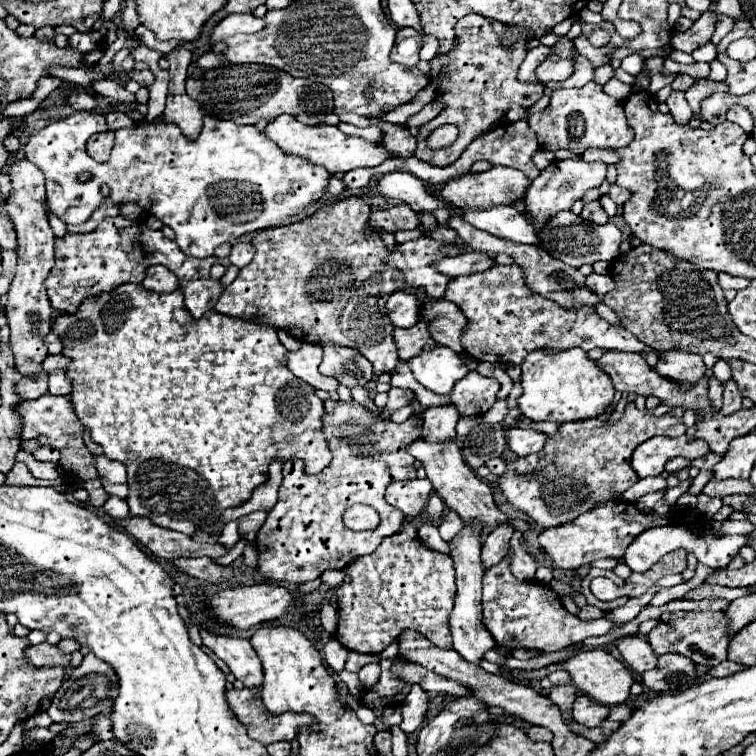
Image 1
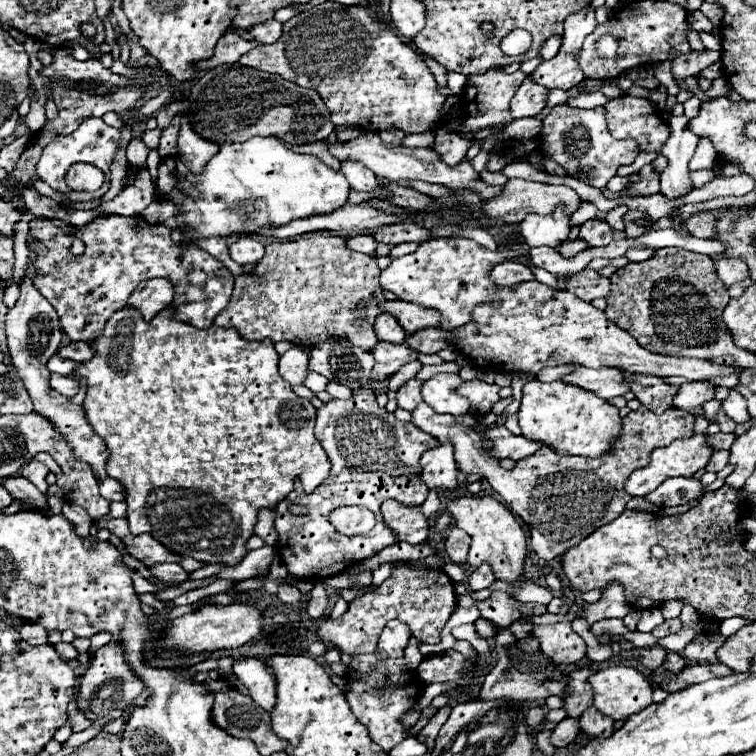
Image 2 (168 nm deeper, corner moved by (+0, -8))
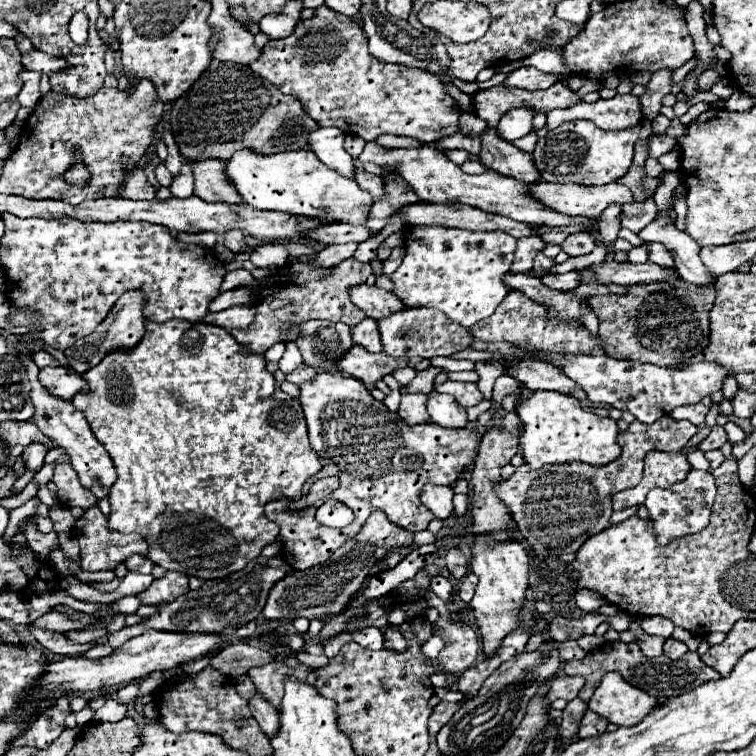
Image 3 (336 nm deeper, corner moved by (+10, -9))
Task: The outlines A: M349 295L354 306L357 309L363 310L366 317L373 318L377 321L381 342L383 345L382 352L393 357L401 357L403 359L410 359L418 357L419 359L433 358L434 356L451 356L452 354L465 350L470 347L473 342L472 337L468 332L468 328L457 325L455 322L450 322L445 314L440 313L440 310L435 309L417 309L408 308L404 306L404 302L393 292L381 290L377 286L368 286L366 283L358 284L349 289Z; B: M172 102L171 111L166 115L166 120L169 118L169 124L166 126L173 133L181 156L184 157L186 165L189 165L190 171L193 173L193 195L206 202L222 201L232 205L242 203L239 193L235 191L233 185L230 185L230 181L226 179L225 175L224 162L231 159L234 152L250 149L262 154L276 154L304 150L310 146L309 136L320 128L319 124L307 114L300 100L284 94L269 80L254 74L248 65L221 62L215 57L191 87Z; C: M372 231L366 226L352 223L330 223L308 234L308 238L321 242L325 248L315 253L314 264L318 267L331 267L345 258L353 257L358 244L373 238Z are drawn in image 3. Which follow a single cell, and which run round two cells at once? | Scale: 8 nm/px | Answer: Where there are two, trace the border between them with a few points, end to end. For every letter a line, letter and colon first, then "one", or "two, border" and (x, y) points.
A: two, border (405, 309), (396, 311), (378, 321)
B: two, border (185, 160), (216, 157), (223, 163)
C: two, border (357, 244), (355, 242), (343, 242), (325, 245)

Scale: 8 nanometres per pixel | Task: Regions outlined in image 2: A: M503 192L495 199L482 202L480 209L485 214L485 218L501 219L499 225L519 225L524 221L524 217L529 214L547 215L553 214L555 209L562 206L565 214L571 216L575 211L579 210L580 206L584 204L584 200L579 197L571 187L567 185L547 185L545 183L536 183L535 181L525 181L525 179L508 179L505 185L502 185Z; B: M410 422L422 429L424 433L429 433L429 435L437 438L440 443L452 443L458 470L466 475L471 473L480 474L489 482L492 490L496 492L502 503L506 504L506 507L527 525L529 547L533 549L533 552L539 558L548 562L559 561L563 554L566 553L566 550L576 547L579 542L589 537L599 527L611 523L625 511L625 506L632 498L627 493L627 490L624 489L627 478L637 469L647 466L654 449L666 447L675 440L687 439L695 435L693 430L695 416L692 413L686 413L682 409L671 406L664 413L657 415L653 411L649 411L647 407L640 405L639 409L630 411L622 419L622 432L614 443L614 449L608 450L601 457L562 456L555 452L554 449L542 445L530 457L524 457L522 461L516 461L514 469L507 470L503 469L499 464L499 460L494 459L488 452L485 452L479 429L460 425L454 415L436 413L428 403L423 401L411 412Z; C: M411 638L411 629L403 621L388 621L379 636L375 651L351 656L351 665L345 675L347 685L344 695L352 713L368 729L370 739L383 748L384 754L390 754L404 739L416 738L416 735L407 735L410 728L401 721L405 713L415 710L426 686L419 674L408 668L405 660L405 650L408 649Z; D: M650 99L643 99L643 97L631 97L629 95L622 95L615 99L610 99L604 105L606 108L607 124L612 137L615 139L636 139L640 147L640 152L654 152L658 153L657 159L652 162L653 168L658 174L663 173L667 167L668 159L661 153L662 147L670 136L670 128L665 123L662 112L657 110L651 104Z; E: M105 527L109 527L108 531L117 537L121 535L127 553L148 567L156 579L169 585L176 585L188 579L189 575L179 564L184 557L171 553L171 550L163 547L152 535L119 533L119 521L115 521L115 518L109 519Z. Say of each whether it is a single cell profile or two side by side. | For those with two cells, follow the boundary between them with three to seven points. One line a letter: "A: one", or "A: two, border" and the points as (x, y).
A: one
B: one
C: one
D: one
E: two, border (178, 563), (165, 561), (151, 564), (148, 567)

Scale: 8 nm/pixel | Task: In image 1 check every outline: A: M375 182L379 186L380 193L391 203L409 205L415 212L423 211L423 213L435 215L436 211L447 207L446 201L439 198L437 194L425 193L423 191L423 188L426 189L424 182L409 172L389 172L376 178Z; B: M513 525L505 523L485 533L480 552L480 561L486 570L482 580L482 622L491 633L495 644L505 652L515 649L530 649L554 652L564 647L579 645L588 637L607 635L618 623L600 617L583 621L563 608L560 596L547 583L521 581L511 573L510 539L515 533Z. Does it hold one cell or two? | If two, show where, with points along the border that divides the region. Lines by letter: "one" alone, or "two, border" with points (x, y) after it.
A: one
B: two, border (509, 548), (506, 550), (504, 557), (485, 569)

